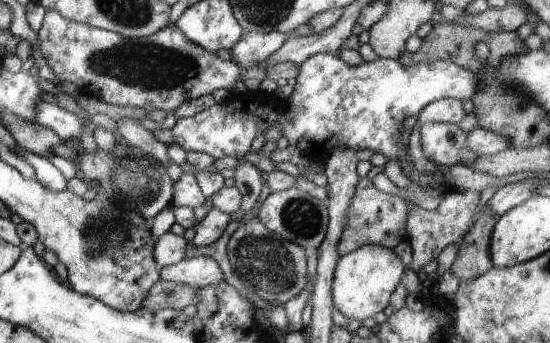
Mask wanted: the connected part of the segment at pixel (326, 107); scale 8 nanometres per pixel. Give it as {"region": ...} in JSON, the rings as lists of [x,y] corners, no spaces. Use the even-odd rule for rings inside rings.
{"region":[[[318,53],[301,62],[296,75],[296,84],[292,95],[288,100],[282,101],[275,94],[267,95],[260,89],[244,93],[235,93],[228,97],[222,104],[214,104],[196,115],[179,119],[175,127],[170,131],[161,129],[156,131],[154,136],[159,138],[163,144],[175,143],[180,145],[185,151],[199,151],[207,153],[214,159],[226,156],[234,157],[239,160],[250,149],[253,139],[261,131],[267,131],[270,127],[280,127],[282,135],[285,136],[290,145],[300,149],[310,161],[323,164],[333,150],[338,147],[352,147],[357,151],[371,148],[375,152],[383,153],[389,161],[399,158],[402,171],[411,181],[425,187],[428,191],[436,186],[435,177],[427,173],[419,173],[411,163],[409,163],[409,149],[407,153],[401,152],[399,135],[403,129],[405,117],[419,115],[427,104],[443,98],[455,98],[461,101],[473,99],[475,94],[484,85],[481,74],[462,68],[459,64],[437,60],[434,62],[419,62],[407,66],[399,58],[377,58],[372,62],[361,63],[361,65],[351,66],[344,63],[339,56],[334,54]]]}

